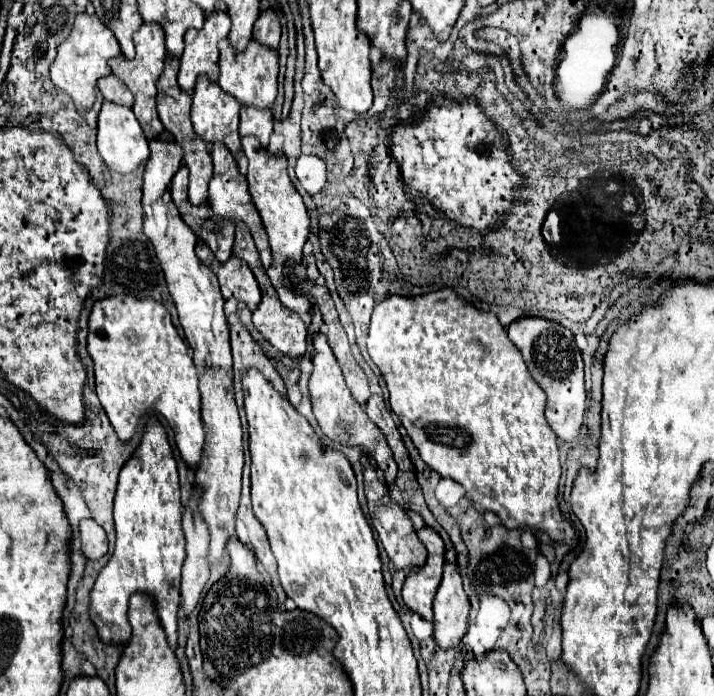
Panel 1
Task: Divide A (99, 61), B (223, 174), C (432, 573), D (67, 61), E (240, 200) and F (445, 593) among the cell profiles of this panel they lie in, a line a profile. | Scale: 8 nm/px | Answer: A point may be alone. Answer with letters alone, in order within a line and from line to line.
A D
B E
C
F

